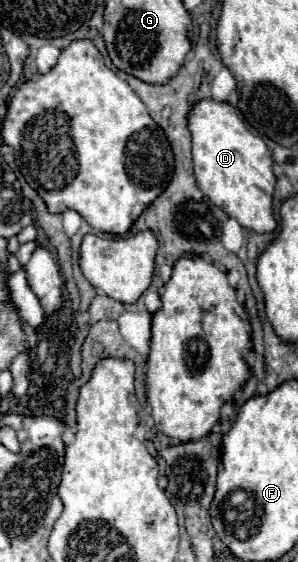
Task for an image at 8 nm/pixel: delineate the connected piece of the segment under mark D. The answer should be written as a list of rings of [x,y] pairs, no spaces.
[[[202,99],[188,113],[188,131],[192,135],[192,163],[194,177],[228,217],[234,217],[242,227],[256,233],[270,233],[276,227],[272,215],[272,191],[276,175],[272,171],[270,149],[261,136],[251,133],[238,110],[230,103]]]

